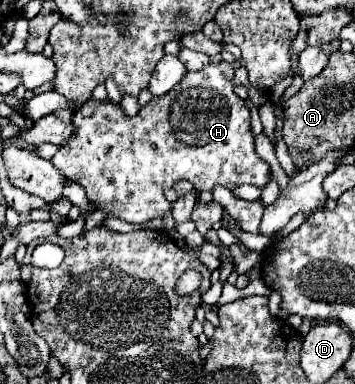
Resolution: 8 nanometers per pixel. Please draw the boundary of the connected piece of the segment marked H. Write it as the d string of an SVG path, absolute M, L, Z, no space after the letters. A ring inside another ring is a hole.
M228 62L210 64L210 66L206 66L204 70L198 70L198 72L186 72L186 76L178 82L178 86L174 86L174 88L172 88L168 94L164 94L164 96L154 96L146 106L142 106L142 108L138 110L136 116L128 116L128 114L124 112L122 104L114 104L112 100L100 102L100 100L90 98L88 102L84 102L84 106L80 106L80 108L74 112L74 116L72 116L72 120L70 120L70 124L74 126L74 132L70 134L70 138L68 138L64 144L60 144L58 152L56 152L54 158L52 158L52 164L54 164L68 180L78 182L78 184L82 186L82 188L86 190L86 194L88 194L88 200L90 200L92 204L96 204L98 210L102 210L102 212L106 212L106 214L110 214L110 216L114 216L114 218L120 218L120 220L124 220L124 222L130 222L130 224L142 224L142 222L148 222L148 220L152 220L152 218L164 218L164 214L168 214L168 212L172 210L172 204L166 200L164 190L166 190L166 188L172 188L172 186L174 186L176 182L180 182L180 180L190 180L198 192L202 192L202 190L214 190L214 186L224 186L224 188L232 190L232 188L242 186L242 184L254 184L254 186L264 188L266 182L268 182L268 178L270 178L270 166L268 166L268 162L264 162L264 160L254 152L254 136L250 134L250 110L248 110L246 102L244 102L242 98L238 98L238 96L232 92L232 86L234 86L234 84L232 84L232 78L234 78L234 68L232 68L232 64L228 64Z

